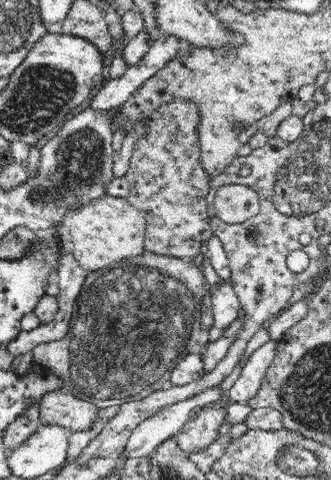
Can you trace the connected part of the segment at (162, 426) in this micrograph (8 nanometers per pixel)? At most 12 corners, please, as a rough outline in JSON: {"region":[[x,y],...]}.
{"region":[[220,385],[164,406],[129,438],[123,456],[151,457],[193,418],[228,393]]}

